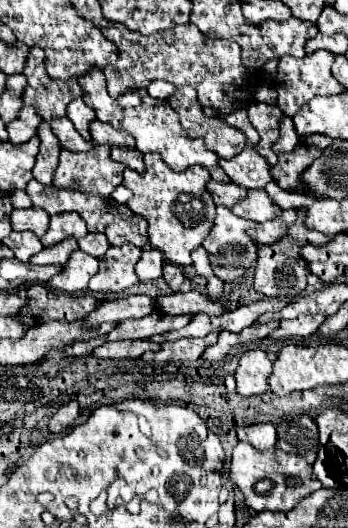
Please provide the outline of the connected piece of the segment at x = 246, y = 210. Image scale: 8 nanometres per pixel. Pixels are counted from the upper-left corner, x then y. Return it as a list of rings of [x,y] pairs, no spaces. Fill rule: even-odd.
[[[253,189],[253,191],[247,191],[247,197],[241,203],[237,203],[237,207],[233,207],[231,211],[241,219],[263,223],[263,221],[275,219],[281,213],[281,207],[277,207],[269,199],[265,189]]]

